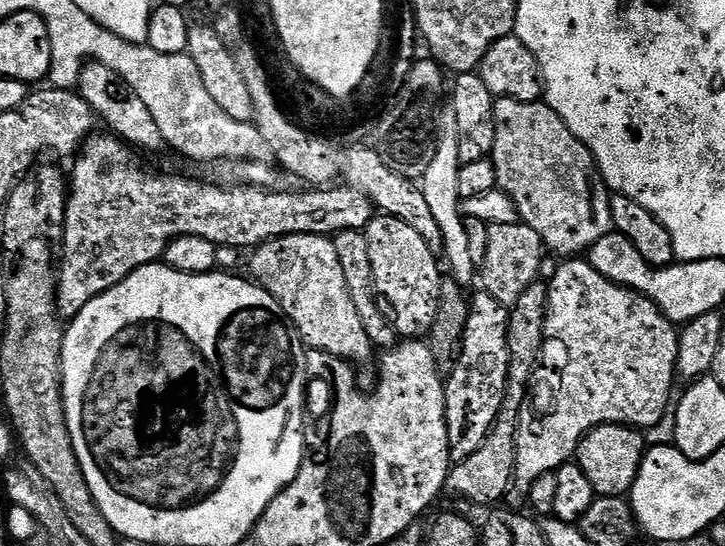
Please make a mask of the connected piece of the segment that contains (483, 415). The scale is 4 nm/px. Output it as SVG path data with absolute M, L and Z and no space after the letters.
M483 290L477 291L478 294L475 297L471 297L468 305L468 317L466 318L466 334L464 335L464 341L460 347L460 356L456 360L456 365L452 368L452 371L447 373L446 383L444 386L444 401L446 402L446 426L448 427L448 449L452 451L453 461L459 462L470 458L470 454L474 454L481 448L486 442L488 435L492 433L492 428L496 425L496 419L498 414L502 410L502 402L504 401L504 392L508 389L508 367L510 366L510 350L508 349L508 318L510 315L510 309L502 302L498 302L498 298L494 298L488 292Z

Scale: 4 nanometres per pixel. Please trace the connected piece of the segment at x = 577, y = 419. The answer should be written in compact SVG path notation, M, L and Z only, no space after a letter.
M568 258L560 262L557 274L548 289L548 321L544 335L549 341L557 340L564 347L568 361L560 376L560 389L556 392L556 405L533 424L525 423L516 434L517 489L530 490L538 478L550 476L575 457L576 447L591 428L599 424L626 424L637 430L654 427L670 400L670 392L677 383L678 358L677 325L666 319L662 310L650 298L621 284L610 282L584 258Z

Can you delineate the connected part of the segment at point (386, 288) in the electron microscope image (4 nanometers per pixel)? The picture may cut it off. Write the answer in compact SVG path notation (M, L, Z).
M373 215L363 233L370 250L370 266L374 266L372 283L382 300L384 295L385 302L392 307L391 315L397 333L404 338L427 337L434 326L434 316L438 314L440 301L442 275L440 264L436 261L437 253L430 250L414 226L393 216Z

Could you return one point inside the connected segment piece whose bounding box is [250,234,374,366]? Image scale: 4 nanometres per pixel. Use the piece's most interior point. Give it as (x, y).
(302, 273)

